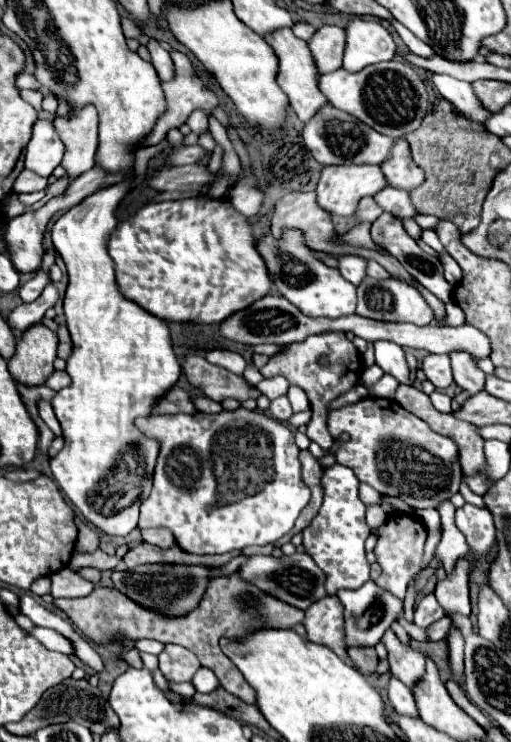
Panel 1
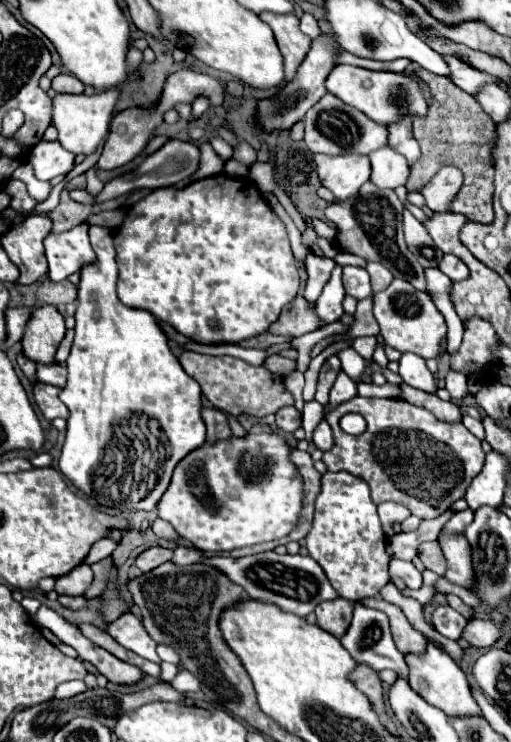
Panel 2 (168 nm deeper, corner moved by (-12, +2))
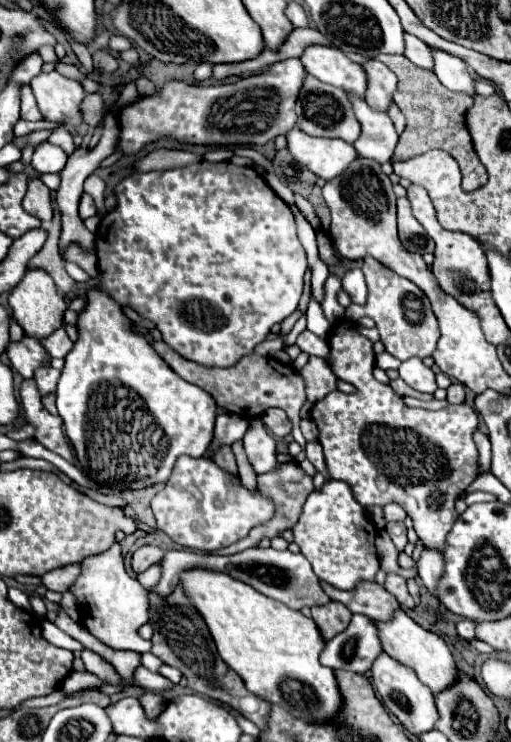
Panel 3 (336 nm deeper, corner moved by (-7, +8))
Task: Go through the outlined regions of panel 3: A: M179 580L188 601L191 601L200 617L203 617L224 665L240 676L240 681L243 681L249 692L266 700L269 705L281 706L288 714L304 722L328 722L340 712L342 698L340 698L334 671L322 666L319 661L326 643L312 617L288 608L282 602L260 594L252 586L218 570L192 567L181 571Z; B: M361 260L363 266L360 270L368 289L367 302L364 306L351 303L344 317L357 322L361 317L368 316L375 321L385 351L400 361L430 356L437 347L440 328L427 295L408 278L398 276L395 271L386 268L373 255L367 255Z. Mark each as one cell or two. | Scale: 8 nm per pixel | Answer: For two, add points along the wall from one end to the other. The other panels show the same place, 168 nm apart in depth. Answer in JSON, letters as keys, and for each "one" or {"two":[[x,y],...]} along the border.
{"A":"one","B":"one"}

